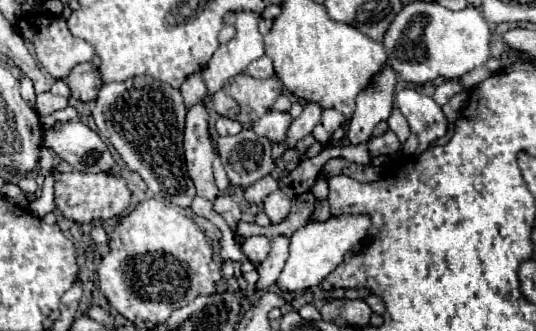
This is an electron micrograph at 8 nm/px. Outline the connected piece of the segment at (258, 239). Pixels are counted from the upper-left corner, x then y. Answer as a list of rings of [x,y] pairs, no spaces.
[[[250,236],[242,242],[242,252],[248,256],[250,262],[260,264],[270,252],[270,240],[264,236]]]

